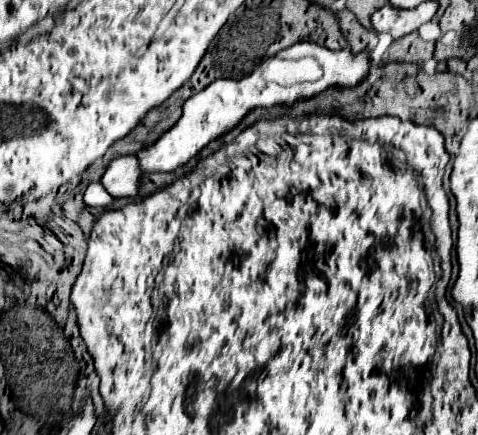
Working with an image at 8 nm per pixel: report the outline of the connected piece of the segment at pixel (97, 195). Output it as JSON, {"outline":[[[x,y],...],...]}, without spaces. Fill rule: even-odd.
{"outline":[[[90,183],[88,189],[84,191],[84,203],[88,207],[106,207],[110,205],[114,199],[104,191],[104,187],[100,183]]]}

